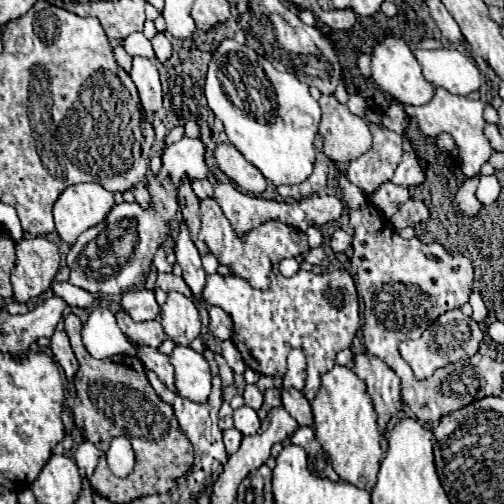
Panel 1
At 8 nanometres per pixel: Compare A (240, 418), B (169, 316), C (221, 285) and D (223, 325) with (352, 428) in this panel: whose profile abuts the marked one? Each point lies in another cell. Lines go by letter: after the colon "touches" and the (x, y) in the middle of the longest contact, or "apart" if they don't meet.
A: apart
B: apart
C: touches (320, 383)
D: apart

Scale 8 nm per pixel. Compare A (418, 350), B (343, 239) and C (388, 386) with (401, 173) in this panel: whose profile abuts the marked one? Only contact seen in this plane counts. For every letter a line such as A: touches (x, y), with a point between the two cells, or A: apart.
A: apart
B: apart
C: apart

